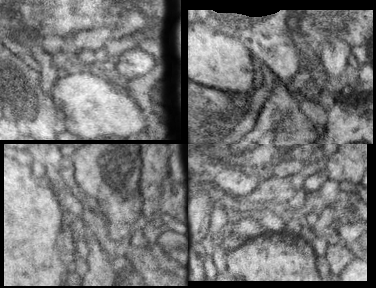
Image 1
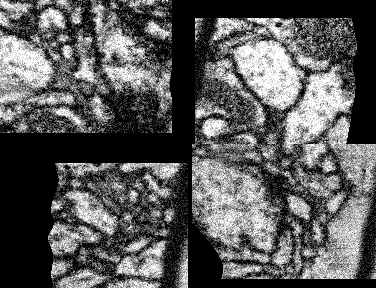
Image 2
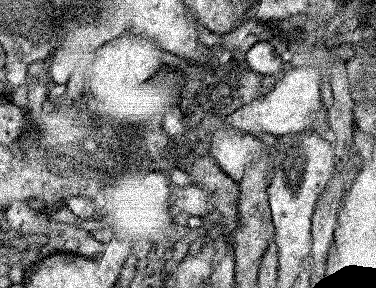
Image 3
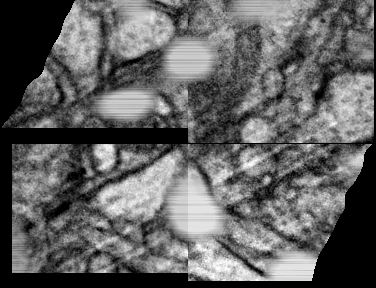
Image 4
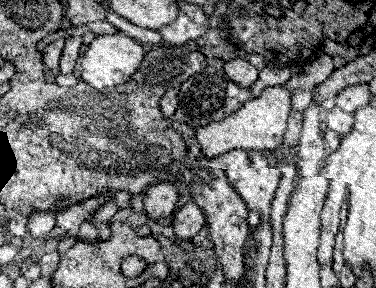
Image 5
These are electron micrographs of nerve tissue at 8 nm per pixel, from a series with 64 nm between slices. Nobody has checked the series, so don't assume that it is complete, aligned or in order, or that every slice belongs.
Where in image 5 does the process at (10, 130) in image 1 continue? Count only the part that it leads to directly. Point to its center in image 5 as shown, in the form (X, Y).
(338, 121)

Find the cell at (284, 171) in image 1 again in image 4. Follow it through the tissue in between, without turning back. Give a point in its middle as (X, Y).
(272, 88)

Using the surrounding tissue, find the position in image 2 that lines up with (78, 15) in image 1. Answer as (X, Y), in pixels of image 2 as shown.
(114, 59)

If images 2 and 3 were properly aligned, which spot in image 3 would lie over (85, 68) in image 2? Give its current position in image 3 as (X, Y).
(313, 35)

